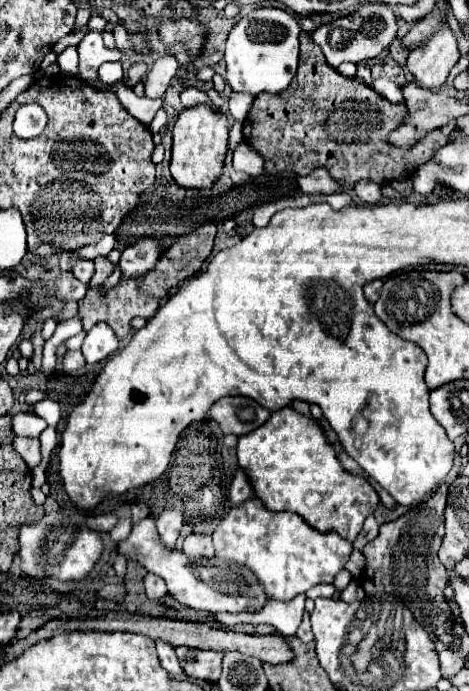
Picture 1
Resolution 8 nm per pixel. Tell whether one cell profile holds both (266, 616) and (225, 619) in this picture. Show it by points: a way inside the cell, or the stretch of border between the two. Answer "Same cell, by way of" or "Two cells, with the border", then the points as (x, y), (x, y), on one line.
Same cell, by way of (246, 617)

